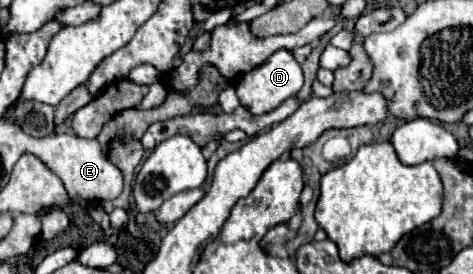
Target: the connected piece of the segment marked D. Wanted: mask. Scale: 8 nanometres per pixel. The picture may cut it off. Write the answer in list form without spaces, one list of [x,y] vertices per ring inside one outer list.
[[[277,50],[263,64],[243,74],[235,90],[237,90],[241,106],[245,106],[253,114],[265,114],[265,112],[275,110],[279,104],[283,104],[283,100],[295,96],[301,86],[303,86],[303,70],[299,62],[295,60],[295,56],[291,56],[289,50]]]

